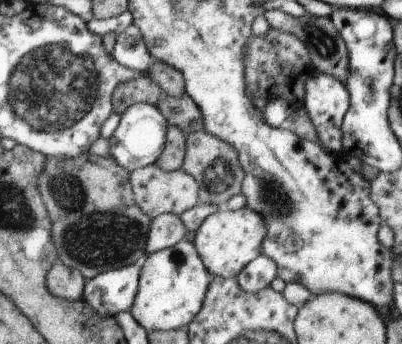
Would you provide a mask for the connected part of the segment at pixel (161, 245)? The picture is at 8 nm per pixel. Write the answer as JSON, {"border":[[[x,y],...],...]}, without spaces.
{"border":[[[167,213],[153,217],[145,239],[146,255],[172,247],[185,236],[185,225],[179,216]]]}

